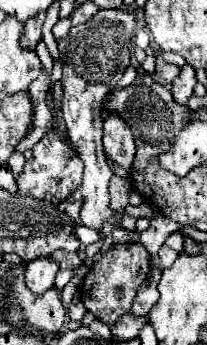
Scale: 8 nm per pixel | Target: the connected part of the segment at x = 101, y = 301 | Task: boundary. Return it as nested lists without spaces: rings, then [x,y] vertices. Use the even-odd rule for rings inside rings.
[[[120,243],[112,245],[100,259],[94,259],[90,271],[80,285],[82,303],[86,309],[106,325],[116,325],[116,321],[130,311],[134,295],[140,283],[148,277],[150,255],[142,243]]]

